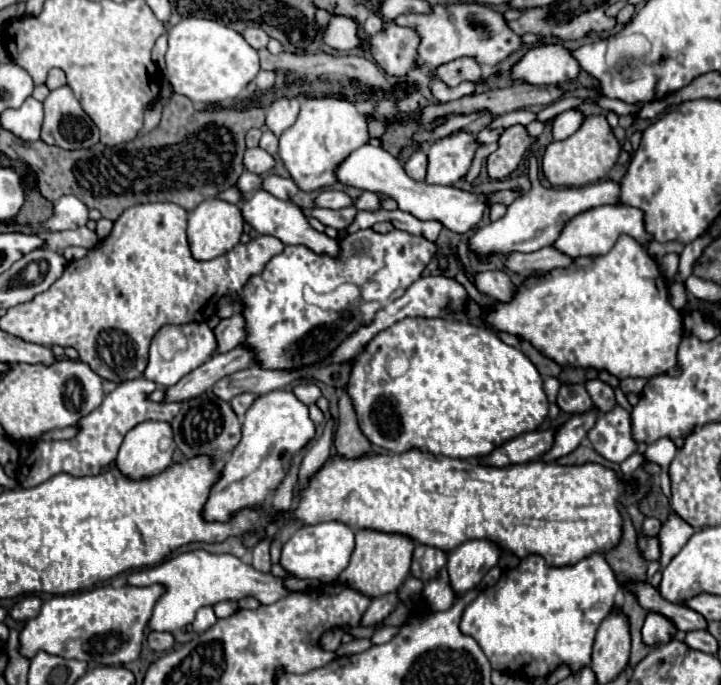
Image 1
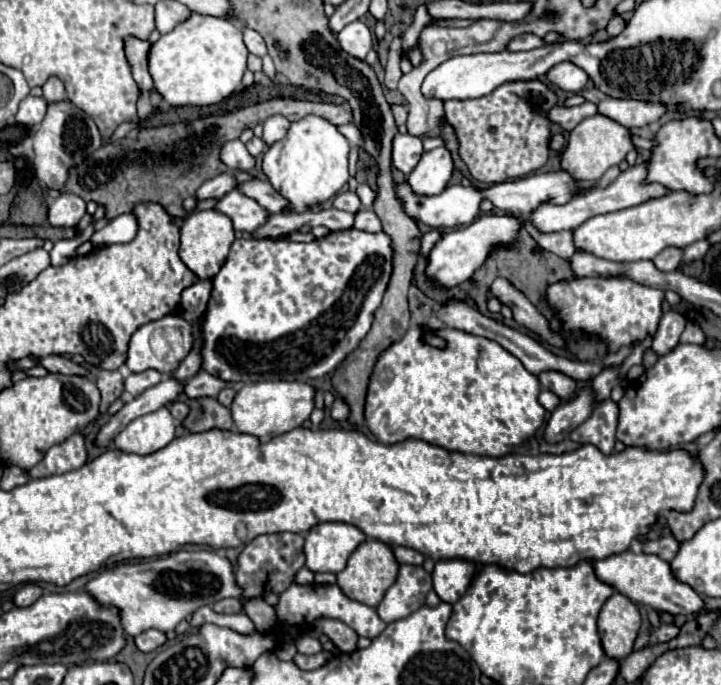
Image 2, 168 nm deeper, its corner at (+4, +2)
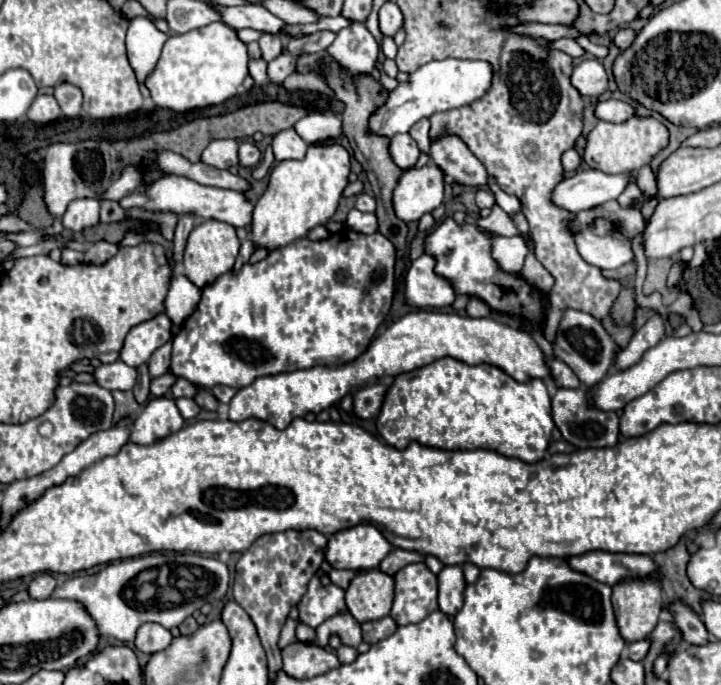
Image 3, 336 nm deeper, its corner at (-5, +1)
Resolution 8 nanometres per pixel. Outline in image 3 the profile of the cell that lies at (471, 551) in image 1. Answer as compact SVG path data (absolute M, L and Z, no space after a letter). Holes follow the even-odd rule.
M444 566L438 574L438 586L440 610L448 616L454 616L456 610L460 610L460 606L464 604L466 580L462 566Z

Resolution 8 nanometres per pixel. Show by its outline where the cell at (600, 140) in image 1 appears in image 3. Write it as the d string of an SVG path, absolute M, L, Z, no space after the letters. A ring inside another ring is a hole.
M636 116L622 124L612 124L612 122L600 120L588 134L588 142L586 142L582 158L594 170L602 170L606 174L624 174L624 172L632 172L632 170L638 170L640 166L648 164L652 160L652 156L660 148L666 146L666 142L668 142L668 130L654 118Z

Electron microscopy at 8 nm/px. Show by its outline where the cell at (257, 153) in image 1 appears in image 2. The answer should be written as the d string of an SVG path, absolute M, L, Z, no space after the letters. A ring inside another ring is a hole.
M239 139L223 143L221 151L219 151L219 159L233 171L235 169L249 171L249 169L255 167L255 159L249 155L249 151L245 149L245 145Z

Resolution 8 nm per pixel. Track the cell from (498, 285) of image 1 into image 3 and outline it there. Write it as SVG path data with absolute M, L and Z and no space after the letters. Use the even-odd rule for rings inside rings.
M572 308L564 312L558 324L556 340L552 342L552 348L554 348L554 354L560 360L564 360L580 378L580 382L586 386L596 386L610 372L616 358L616 344L612 336L606 332L606 328L594 316L580 310L572 310Z

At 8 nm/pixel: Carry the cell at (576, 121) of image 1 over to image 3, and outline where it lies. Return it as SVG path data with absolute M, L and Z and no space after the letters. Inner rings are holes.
M570 148L562 154L562 166L566 172L574 172L578 168L578 164L580 164L580 154L574 148Z

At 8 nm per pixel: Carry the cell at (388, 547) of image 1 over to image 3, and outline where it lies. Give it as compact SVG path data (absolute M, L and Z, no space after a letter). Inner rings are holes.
M360 570L346 590L346 606L358 622L378 620L390 614L394 578L382 570Z

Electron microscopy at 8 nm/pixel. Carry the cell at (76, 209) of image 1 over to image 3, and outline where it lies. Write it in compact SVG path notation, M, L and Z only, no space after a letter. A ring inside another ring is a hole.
M78 198L70 202L68 210L62 216L62 224L68 230L80 232L84 228L98 224L98 212L100 212L100 202L96 198Z

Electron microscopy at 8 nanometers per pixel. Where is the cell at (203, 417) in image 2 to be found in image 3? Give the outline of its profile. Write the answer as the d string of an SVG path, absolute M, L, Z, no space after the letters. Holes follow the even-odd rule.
M200 388L194 400L196 400L196 404L198 404L202 410L208 410L208 412L216 412L216 410L218 410L218 400L214 398L214 394L212 394L208 388Z

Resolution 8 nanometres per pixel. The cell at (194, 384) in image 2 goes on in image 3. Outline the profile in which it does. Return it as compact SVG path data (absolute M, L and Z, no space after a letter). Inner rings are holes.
M180 378L174 386L172 386L172 394L174 394L174 398L194 398L196 394L198 394L198 386L194 384L194 382L188 382L188 380L184 380L184 378Z

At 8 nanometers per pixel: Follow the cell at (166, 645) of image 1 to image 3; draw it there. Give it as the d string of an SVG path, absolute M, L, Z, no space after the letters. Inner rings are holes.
M144 624L140 626L138 634L136 634L136 648L144 654L154 654L154 652L160 652L164 648L168 648L172 642L172 634L170 630L166 630L164 626L160 624Z

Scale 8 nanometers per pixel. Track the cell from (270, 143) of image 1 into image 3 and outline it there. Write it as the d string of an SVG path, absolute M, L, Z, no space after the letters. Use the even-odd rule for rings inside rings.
M242 140L240 142L240 166L258 166L262 158L262 152L258 150L258 146L254 144L254 140Z

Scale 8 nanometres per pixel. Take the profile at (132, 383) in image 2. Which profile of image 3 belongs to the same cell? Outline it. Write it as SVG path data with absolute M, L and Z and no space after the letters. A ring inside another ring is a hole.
M172 342L160 346L160 350L156 350L156 354L152 354L152 358L148 360L150 378L158 378L170 370L170 350L172 350Z

